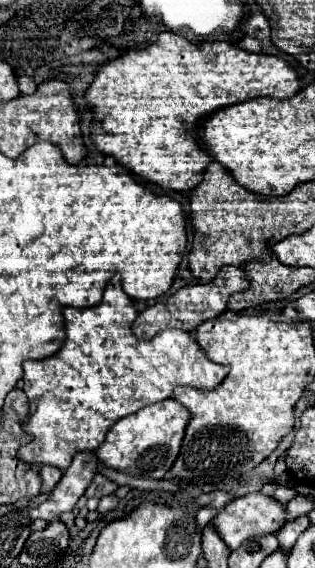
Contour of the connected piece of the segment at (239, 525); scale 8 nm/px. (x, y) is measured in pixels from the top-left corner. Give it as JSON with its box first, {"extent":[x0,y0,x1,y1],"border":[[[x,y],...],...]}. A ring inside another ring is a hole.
{"extent":[213,493,285,549],"border":[[[249,493],[245,497],[237,497],[233,499],[229,505],[225,505],[213,519],[215,529],[219,531],[221,539],[231,547],[237,549],[243,541],[247,541],[249,537],[257,537],[257,535],[267,535],[267,533],[277,533],[283,525],[285,525],[285,505],[279,503],[277,499],[259,493]]]}

